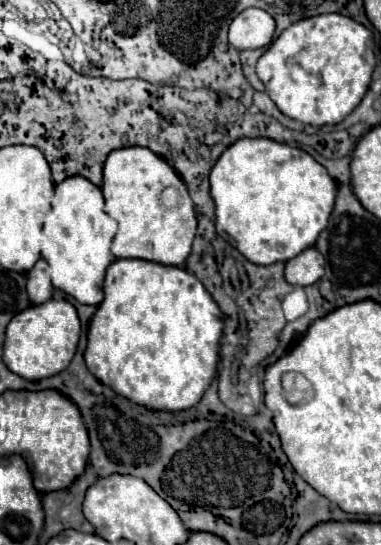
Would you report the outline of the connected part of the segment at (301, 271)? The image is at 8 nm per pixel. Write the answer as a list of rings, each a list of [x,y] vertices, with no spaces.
[[[309,246],[305,252],[285,262],[285,280],[293,286],[311,286],[323,276],[323,268],[325,258],[317,252],[317,248]]]

